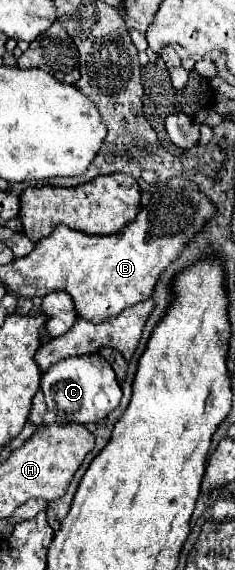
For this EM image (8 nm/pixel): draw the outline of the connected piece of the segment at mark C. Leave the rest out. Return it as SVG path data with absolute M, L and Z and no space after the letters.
M101 355L71 357L49 367L41 377L41 391L45 395L47 409L63 421L73 423L99 423L105 419L121 401L121 387L111 365Z

